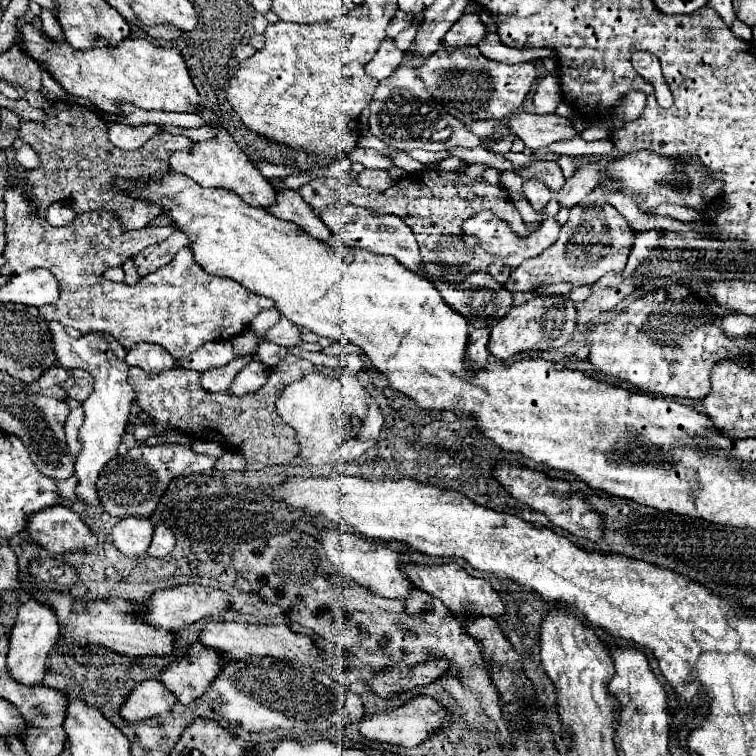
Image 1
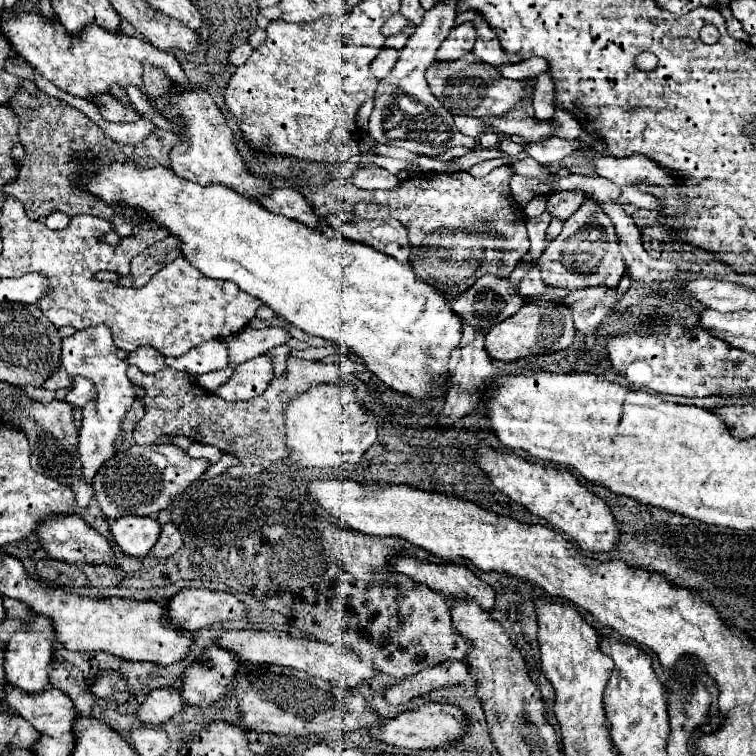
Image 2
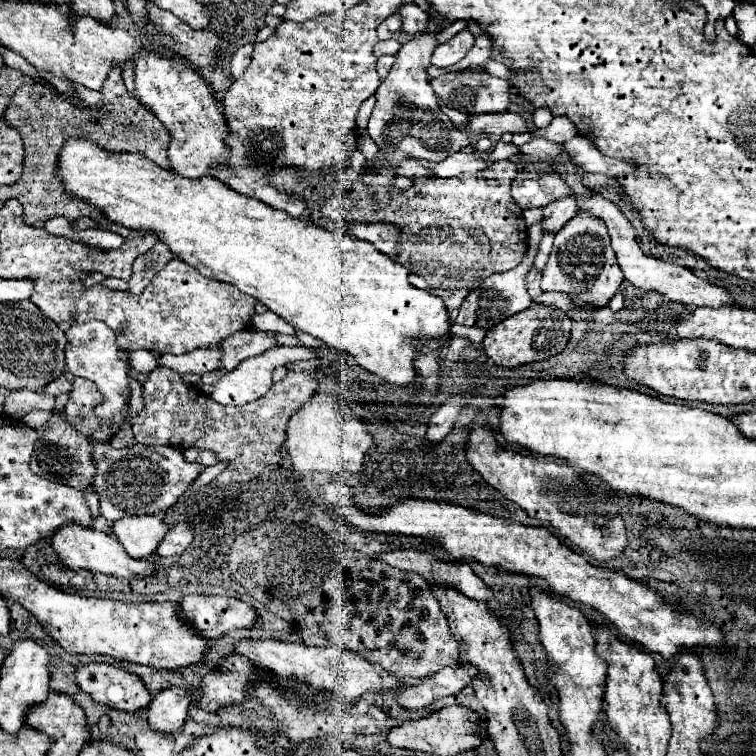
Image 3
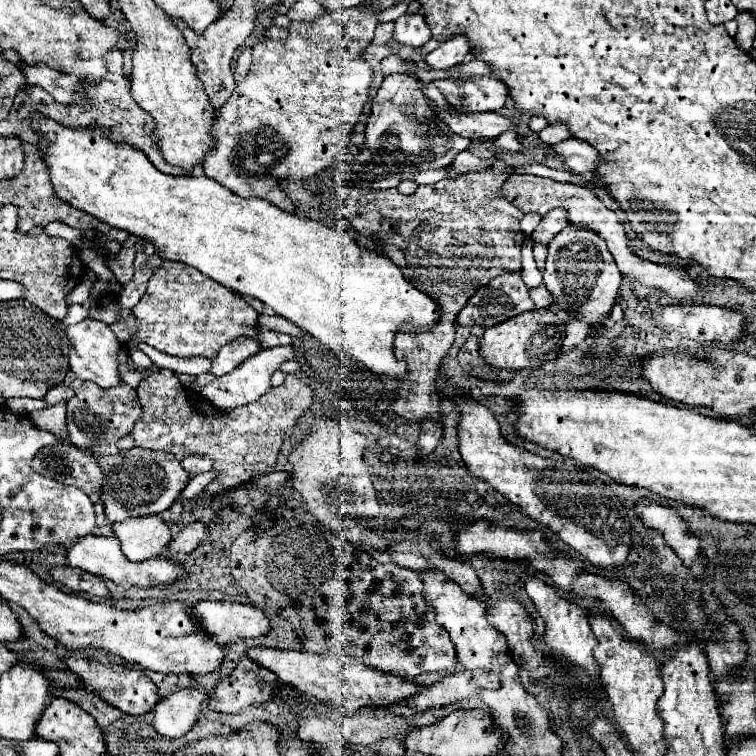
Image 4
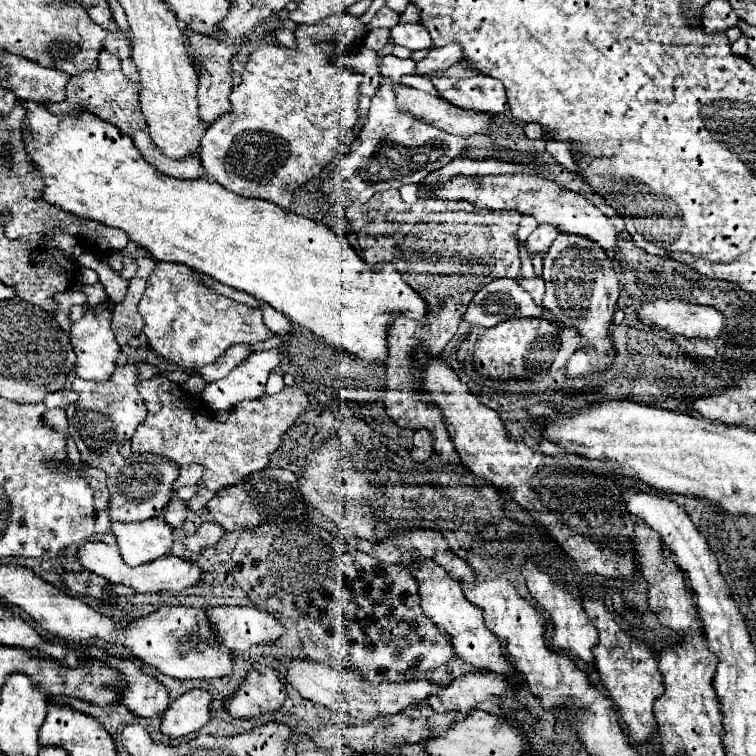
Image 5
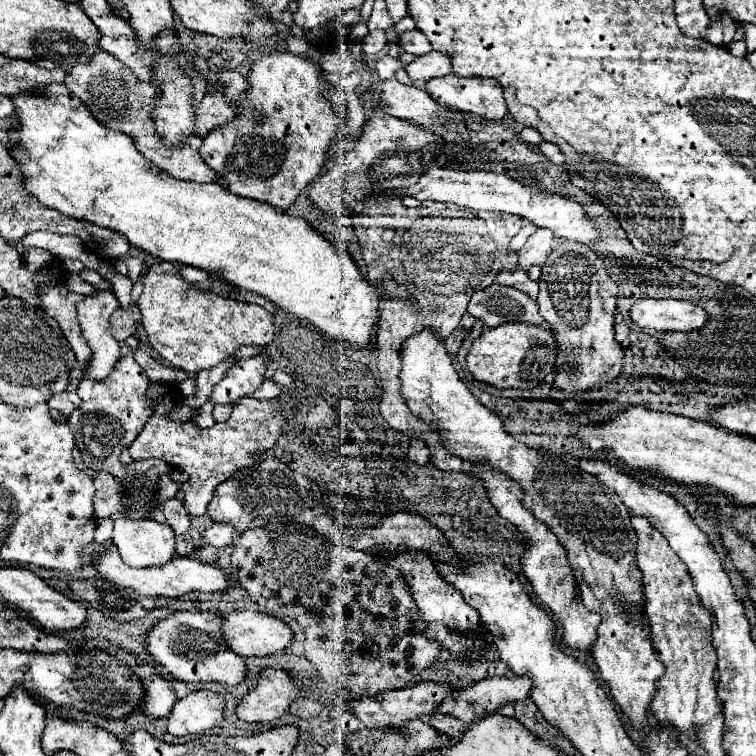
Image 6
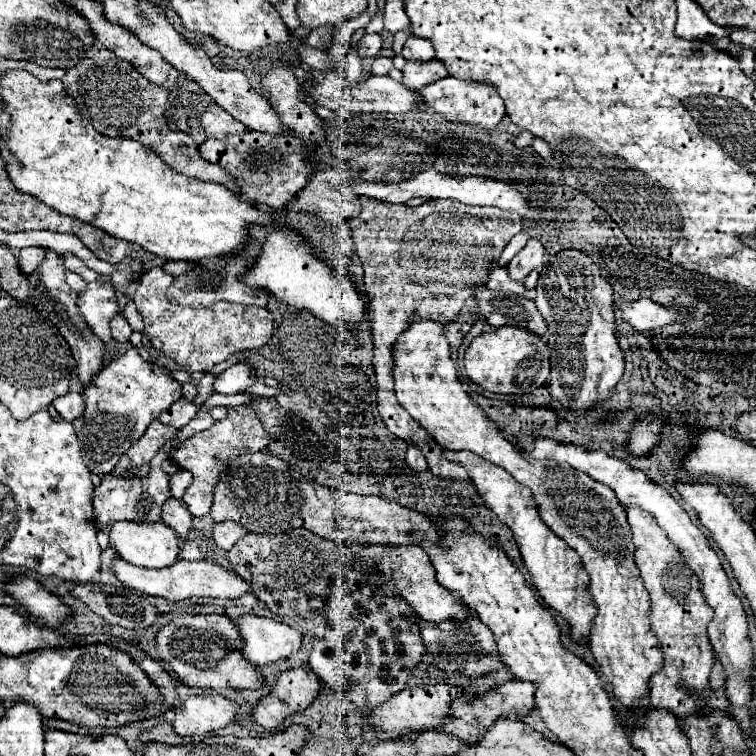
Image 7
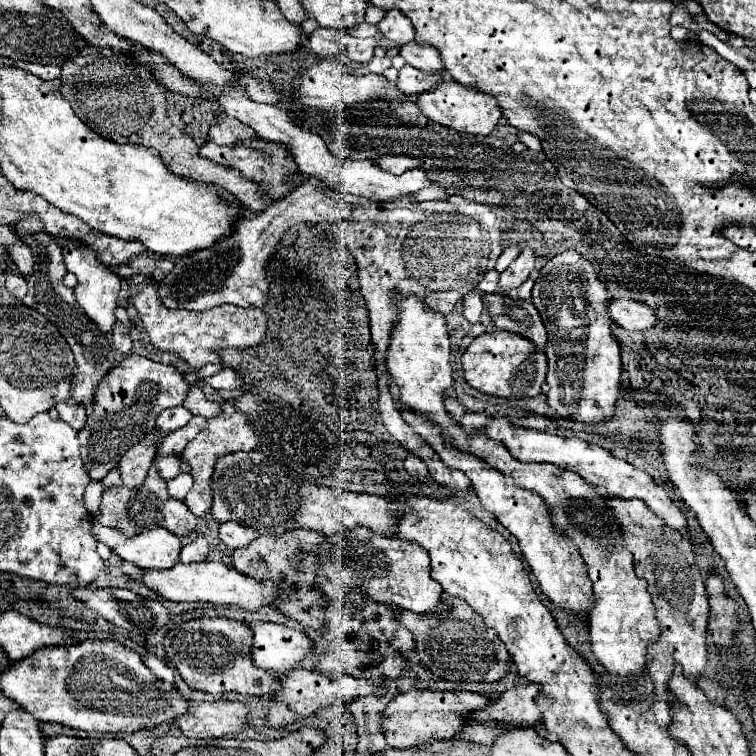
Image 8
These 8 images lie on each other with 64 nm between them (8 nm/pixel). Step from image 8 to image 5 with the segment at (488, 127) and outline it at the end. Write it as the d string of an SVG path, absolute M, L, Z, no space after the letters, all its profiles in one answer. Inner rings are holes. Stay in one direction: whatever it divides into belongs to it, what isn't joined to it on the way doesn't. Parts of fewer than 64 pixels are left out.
M478 74L472 78L432 78L438 96L446 102L484 114L506 112L506 92L500 80Z

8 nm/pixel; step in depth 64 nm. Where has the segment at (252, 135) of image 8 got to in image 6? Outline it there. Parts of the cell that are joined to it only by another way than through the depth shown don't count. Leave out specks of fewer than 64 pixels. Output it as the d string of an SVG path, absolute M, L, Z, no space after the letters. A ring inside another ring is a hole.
M216 88L214 92L206 92L196 118L208 132L214 132L216 128L222 128L224 124L230 124L236 118L236 114L224 104L222 90Z

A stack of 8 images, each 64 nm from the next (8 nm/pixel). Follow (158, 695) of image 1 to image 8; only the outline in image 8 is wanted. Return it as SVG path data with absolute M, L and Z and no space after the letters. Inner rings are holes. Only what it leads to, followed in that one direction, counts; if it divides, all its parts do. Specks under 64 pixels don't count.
M216 700L216 702L190 702L190 704L192 708L188 708L188 714L176 720L186 738L224 738L224 736L232 738L236 732L248 728L250 710L242 702Z

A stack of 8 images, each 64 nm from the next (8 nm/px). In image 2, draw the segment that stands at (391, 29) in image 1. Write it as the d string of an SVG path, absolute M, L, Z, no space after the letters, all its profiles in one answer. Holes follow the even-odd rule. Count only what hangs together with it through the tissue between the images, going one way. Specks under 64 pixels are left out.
M392 14L382 26L382 36L388 38L392 34L398 34L404 26L408 26L408 20L404 20L404 16L400 16L400 14Z

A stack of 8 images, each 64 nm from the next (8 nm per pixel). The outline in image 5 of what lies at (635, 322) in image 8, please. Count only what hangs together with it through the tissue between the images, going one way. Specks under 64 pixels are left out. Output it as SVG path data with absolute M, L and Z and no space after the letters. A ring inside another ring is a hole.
M654 300L642 302L636 310L638 320L660 332L682 334L686 338L714 338L724 328L724 314L710 306L690 304L686 300Z

